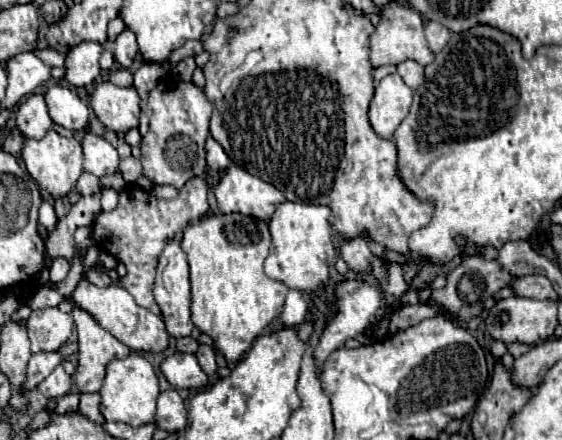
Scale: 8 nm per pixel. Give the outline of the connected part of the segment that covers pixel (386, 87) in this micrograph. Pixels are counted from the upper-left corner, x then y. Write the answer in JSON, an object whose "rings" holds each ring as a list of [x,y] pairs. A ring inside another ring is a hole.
{"rings":[[[397,74],[385,76],[377,86],[369,106],[371,128],[381,138],[391,138],[401,120],[407,116],[413,90]]]}

